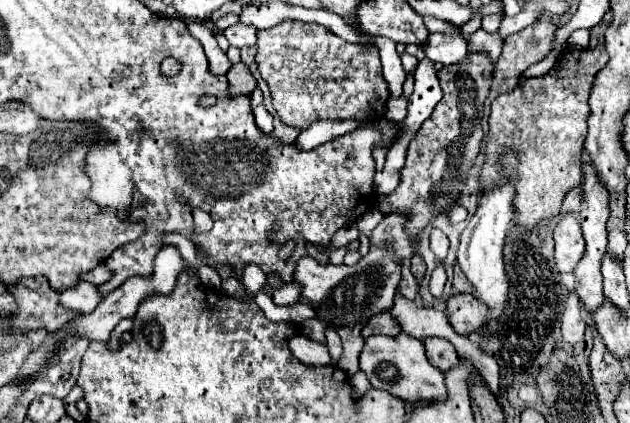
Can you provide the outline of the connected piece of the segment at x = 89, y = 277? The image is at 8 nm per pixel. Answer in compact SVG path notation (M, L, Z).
M103 263L103 265L95 267L91 273L85 273L81 279L89 281L89 283L95 283L95 285L103 285L107 279L111 279L111 269Z

